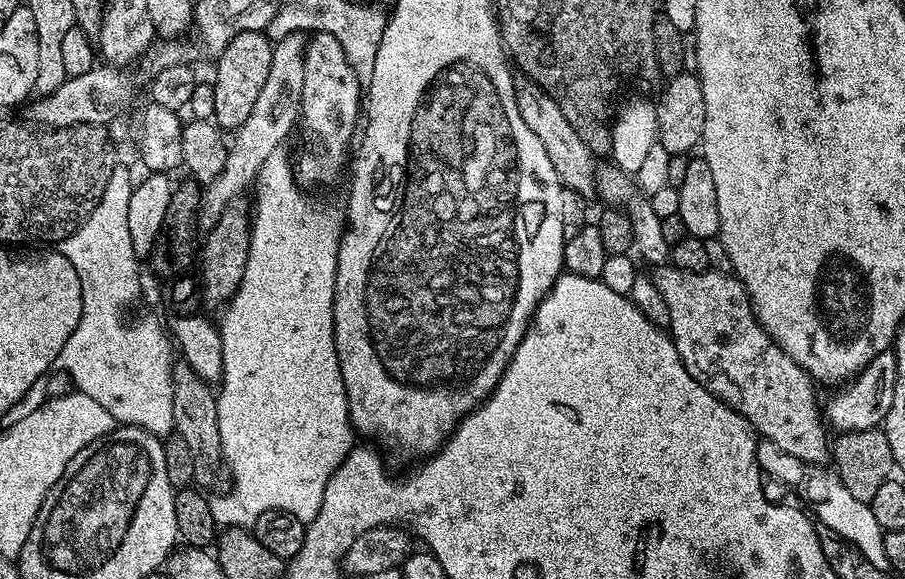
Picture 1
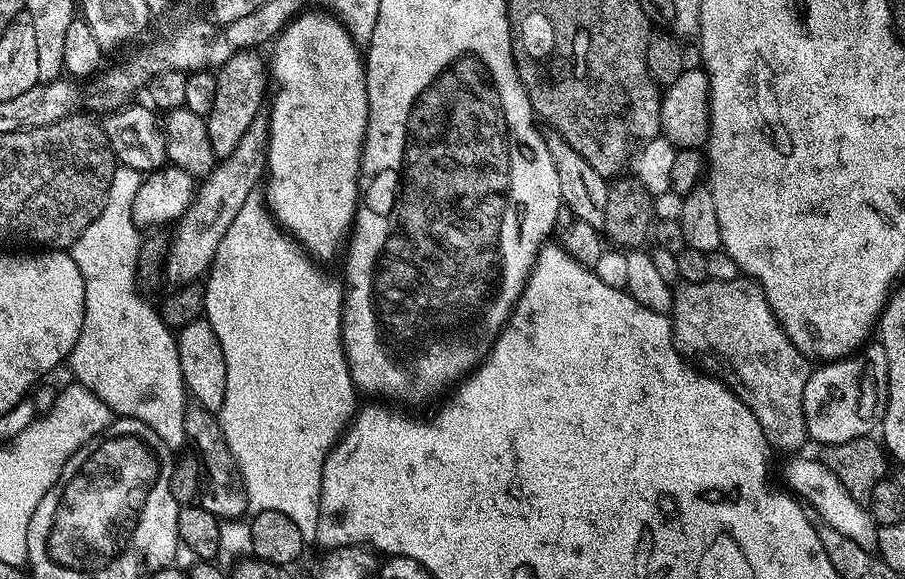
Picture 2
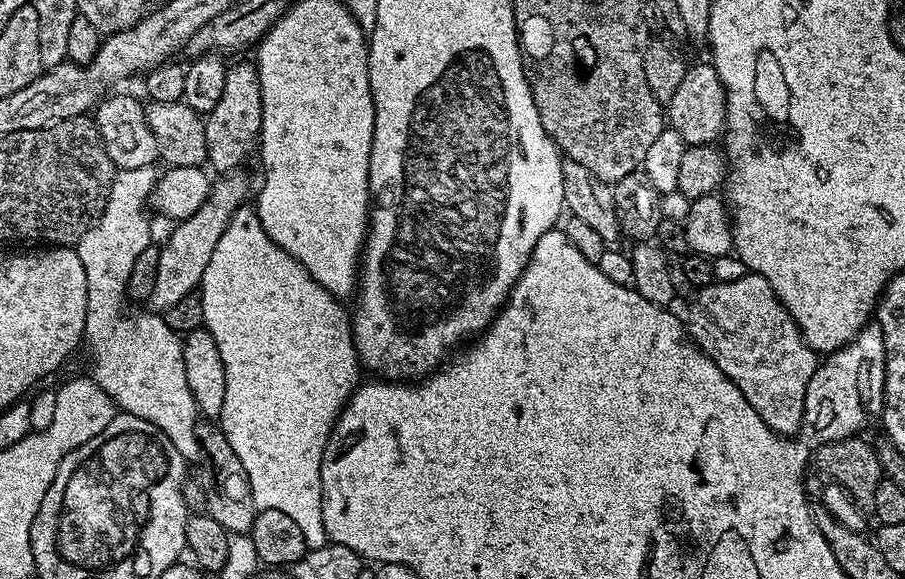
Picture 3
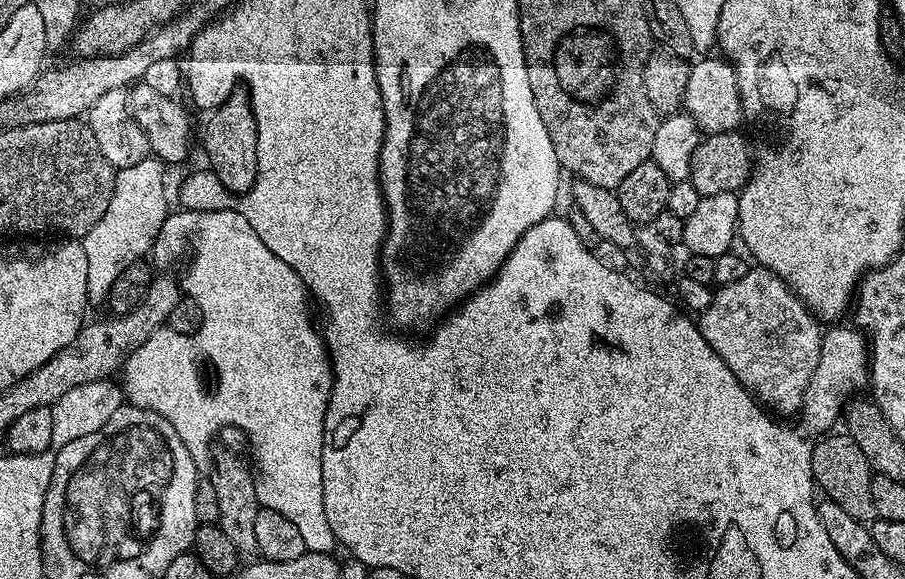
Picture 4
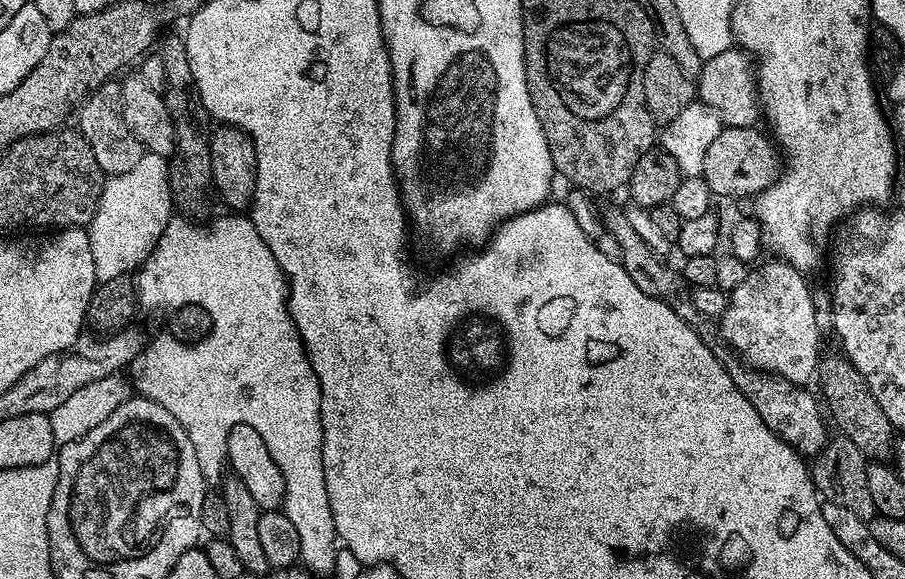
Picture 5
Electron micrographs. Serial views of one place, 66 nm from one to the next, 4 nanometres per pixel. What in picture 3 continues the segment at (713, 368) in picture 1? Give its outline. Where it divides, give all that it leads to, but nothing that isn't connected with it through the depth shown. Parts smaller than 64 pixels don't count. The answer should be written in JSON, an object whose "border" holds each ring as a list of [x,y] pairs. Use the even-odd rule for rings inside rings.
{"border":[[[748,272],[734,281],[707,284],[695,294],[697,296],[688,308],[688,320],[686,316],[686,332],[691,343],[711,356],[718,370],[722,370],[722,374],[742,390],[746,402],[758,410],[758,418],[762,418],[770,430],[785,438],[795,437],[804,423],[806,390],[810,386],[810,378],[814,378],[818,370],[818,356],[802,338],[800,327],[784,309],[784,303],[776,296],[770,282],[756,272]]]}

